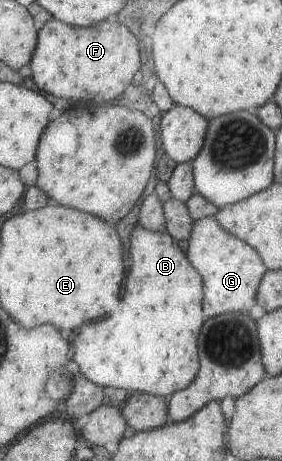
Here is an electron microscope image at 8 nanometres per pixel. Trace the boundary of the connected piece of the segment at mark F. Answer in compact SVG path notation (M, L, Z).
M53 18L39 31L39 43L31 63L33 82L40 90L65 99L110 103L127 91L134 75L142 70L142 49L137 36L124 24L102 21L92 27L78 28Z

